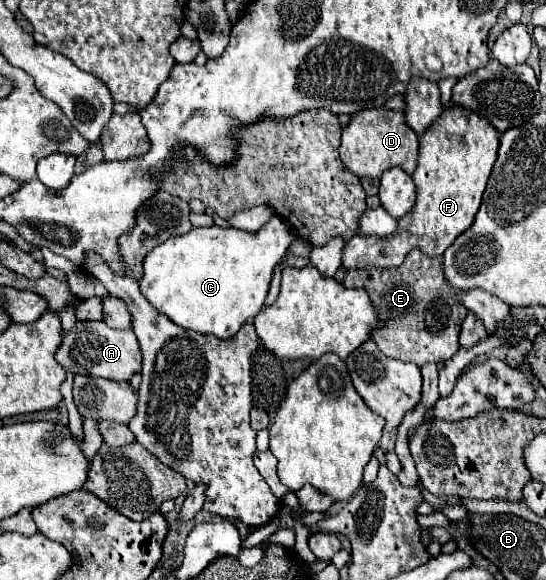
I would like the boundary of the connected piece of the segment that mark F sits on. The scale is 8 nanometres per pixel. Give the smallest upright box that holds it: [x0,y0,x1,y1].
[342,106,498,268]

